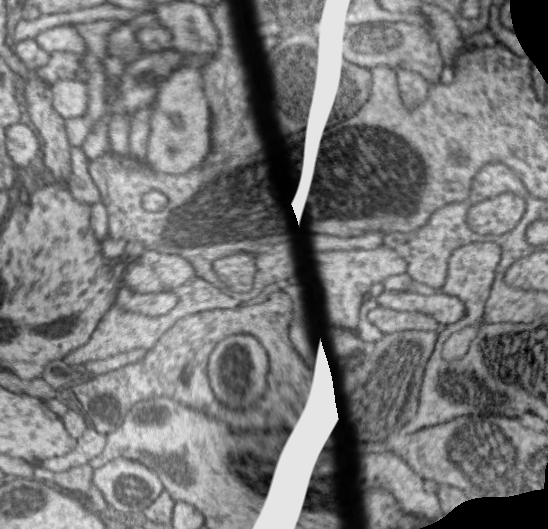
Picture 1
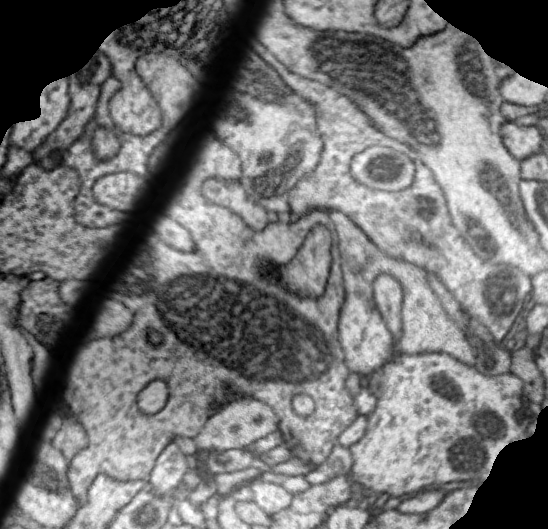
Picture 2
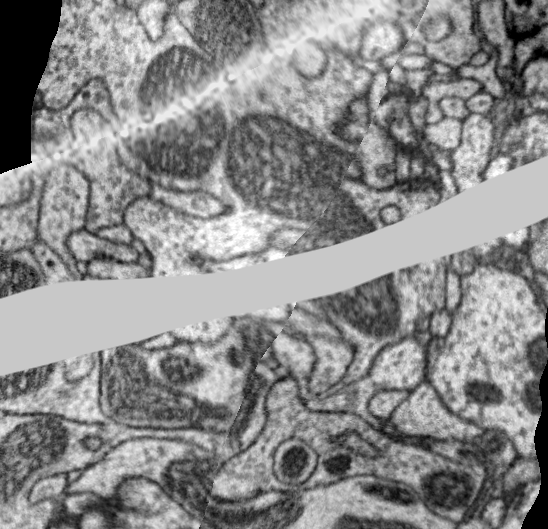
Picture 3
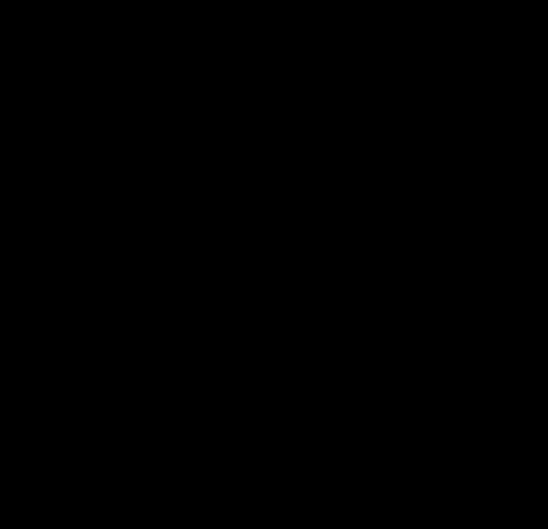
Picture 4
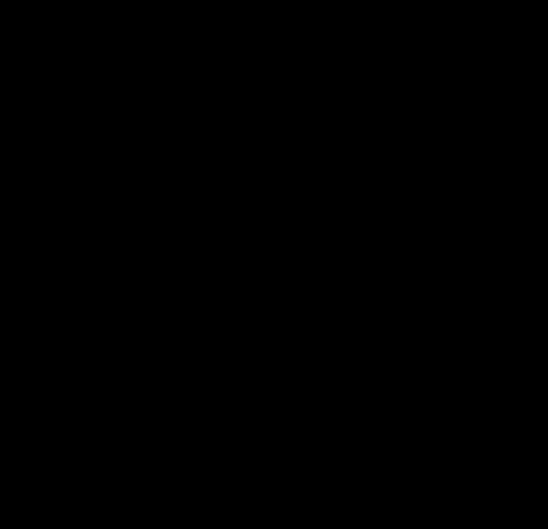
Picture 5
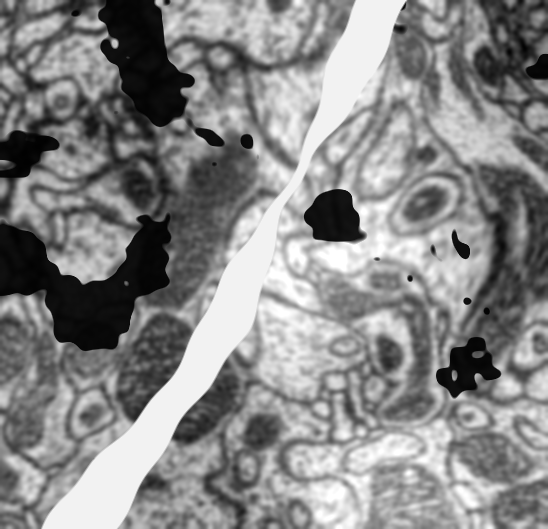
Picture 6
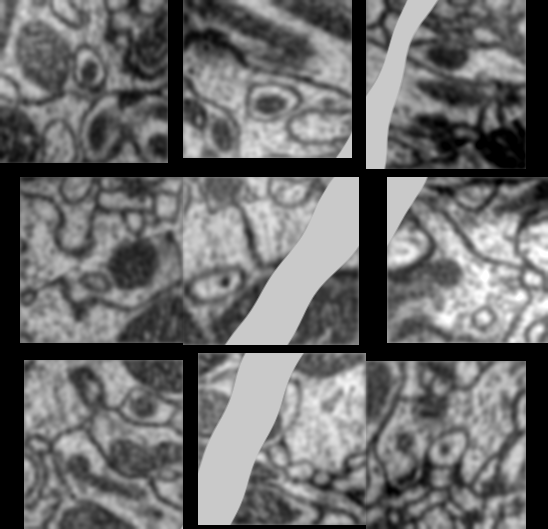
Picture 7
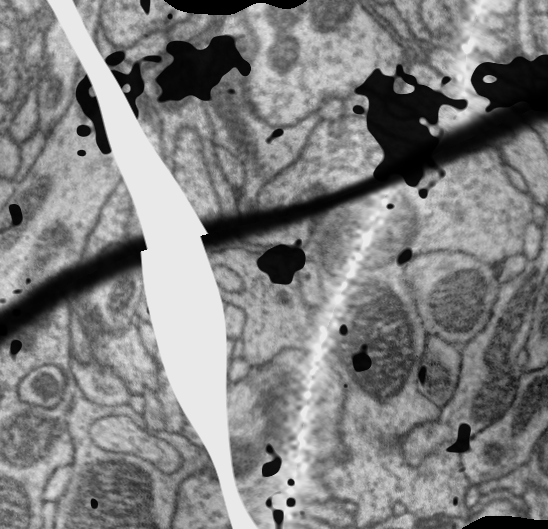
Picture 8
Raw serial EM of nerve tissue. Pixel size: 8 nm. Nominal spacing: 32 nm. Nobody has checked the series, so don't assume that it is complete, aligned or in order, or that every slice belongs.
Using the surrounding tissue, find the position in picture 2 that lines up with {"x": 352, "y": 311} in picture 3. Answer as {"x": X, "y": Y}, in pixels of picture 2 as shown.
{"x": 296, "y": 324}

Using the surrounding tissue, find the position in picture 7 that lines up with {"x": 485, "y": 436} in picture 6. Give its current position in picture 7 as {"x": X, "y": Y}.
{"x": 67, "y": 60}

